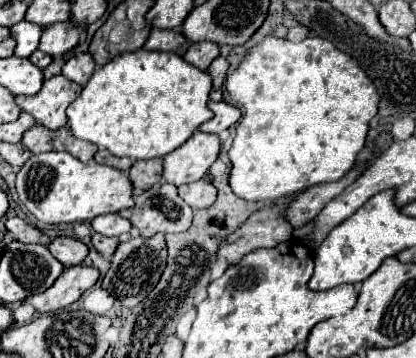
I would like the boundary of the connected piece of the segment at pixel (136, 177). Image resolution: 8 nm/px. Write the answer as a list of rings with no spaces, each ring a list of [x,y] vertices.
[[[162,158],[154,160],[136,160],[130,168],[130,180],[136,192],[148,190],[162,178]]]

